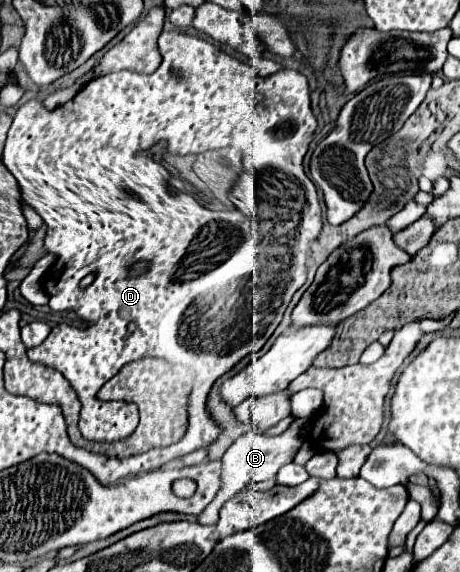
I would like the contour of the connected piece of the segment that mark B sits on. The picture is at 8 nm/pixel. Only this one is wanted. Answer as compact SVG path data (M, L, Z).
M297 418L285 432L281 432L277 436L265 436L259 430L251 430L249 434L243 434L241 438L237 438L233 442L233 446L229 446L229 450L223 456L223 474L221 474L223 484L221 484L221 490L217 492L213 502L197 516L199 524L203 524L203 526L215 524L217 516L219 516L219 508L223 506L223 502L227 502L231 496L235 496L237 492L241 492L249 484L255 484L255 482L261 482L261 480L273 480L281 466L293 462L297 450L305 442L303 430L307 430L307 420Z

